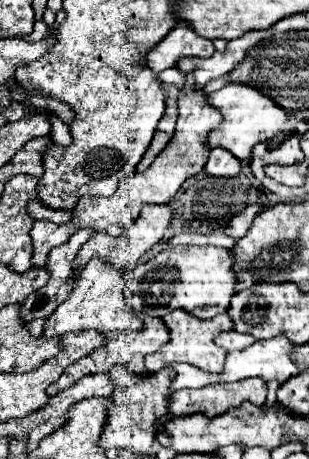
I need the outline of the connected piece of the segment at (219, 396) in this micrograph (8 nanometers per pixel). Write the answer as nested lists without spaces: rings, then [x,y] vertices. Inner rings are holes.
[[[251,377],[233,383],[204,386],[200,390],[174,392],[168,400],[168,410],[174,416],[186,416],[200,410],[208,410],[208,414],[222,414],[242,404],[242,400],[262,406],[266,395],[266,382],[261,378]]]

